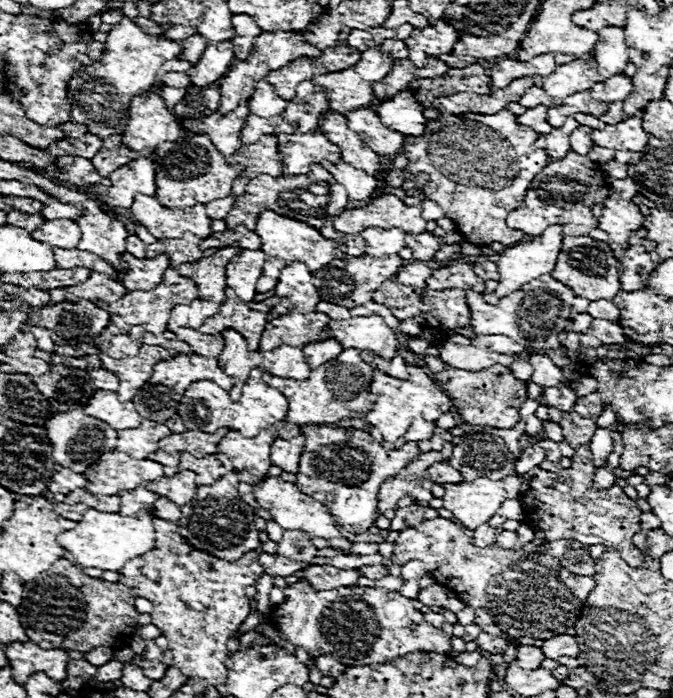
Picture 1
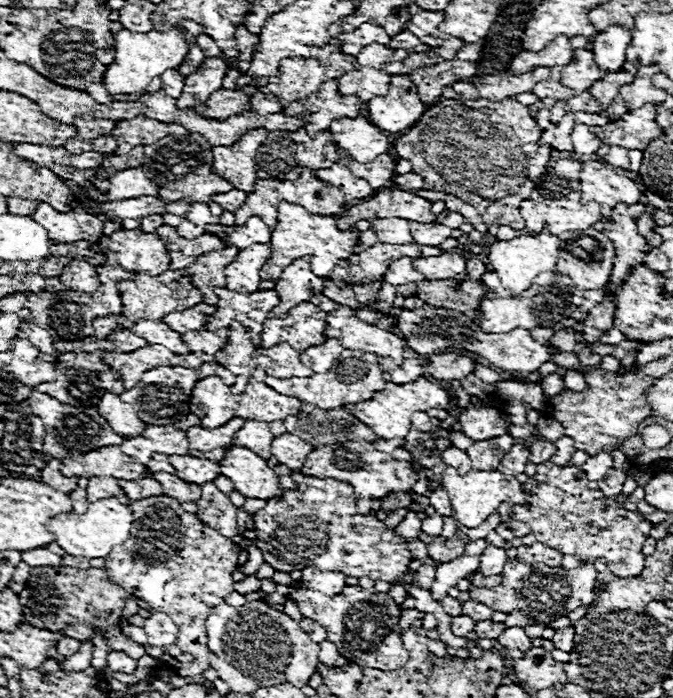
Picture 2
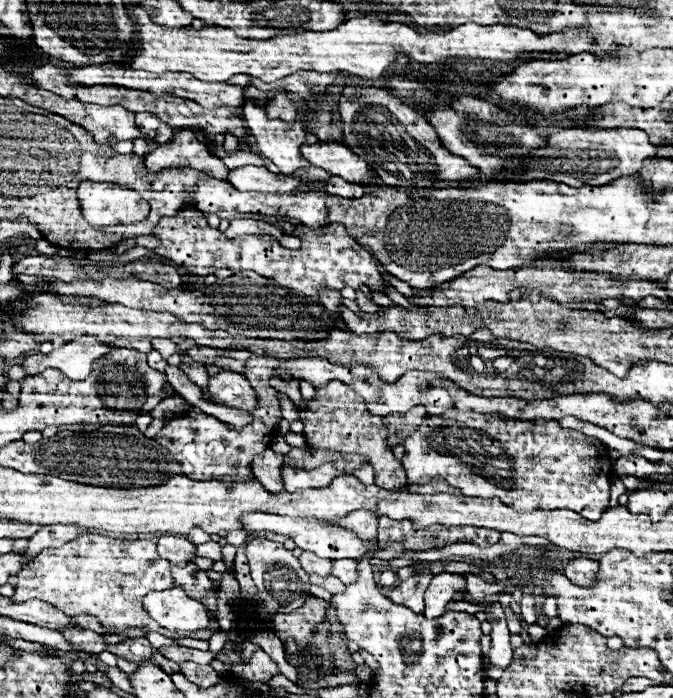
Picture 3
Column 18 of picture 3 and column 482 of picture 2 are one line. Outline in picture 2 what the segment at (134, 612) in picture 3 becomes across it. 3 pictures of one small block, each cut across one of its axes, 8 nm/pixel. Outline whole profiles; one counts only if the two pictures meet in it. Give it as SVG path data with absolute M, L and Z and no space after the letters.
M508 558L502 572L502 584L494 588L484 586L484 576L476 570L468 576L468 594L476 602L484 602L492 610L510 614L512 610L522 610L528 618L536 624L550 624L552 620L560 618L560 610L564 614L572 612L578 606L588 606L594 602L594 582L596 582L596 568L594 564L586 564L574 570L546 568L546 564L524 564L518 558Z

